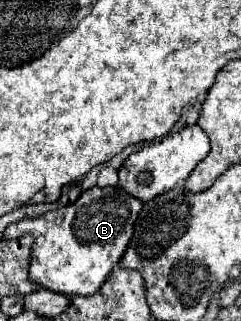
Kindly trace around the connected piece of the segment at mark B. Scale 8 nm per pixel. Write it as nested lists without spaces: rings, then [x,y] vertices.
[[[91,187],[67,207],[49,211],[41,217],[17,221],[19,229],[27,229],[35,241],[31,245],[29,277],[41,287],[61,295],[93,295],[107,279],[109,271],[121,261],[133,227],[141,211],[141,201],[115,187]]]

